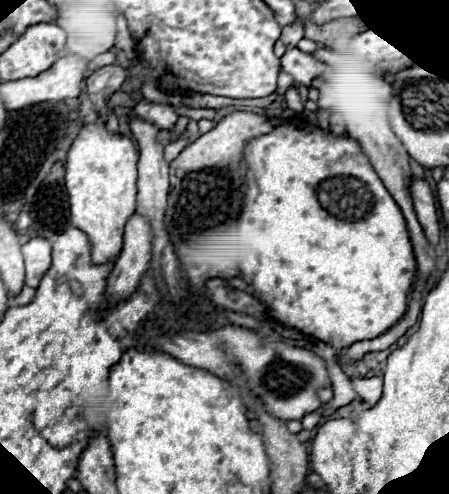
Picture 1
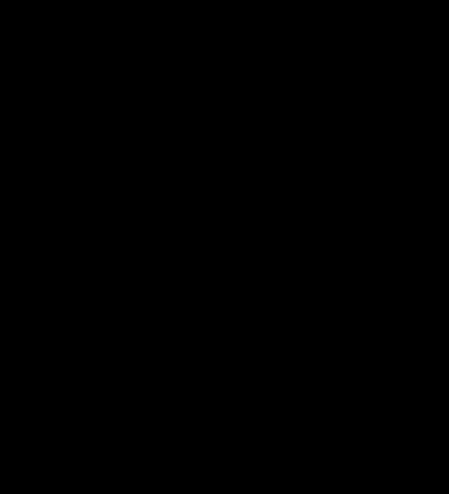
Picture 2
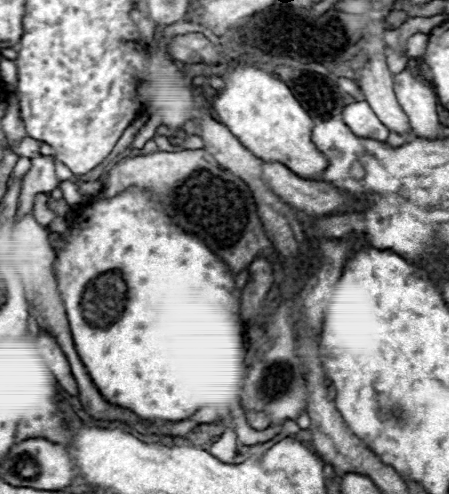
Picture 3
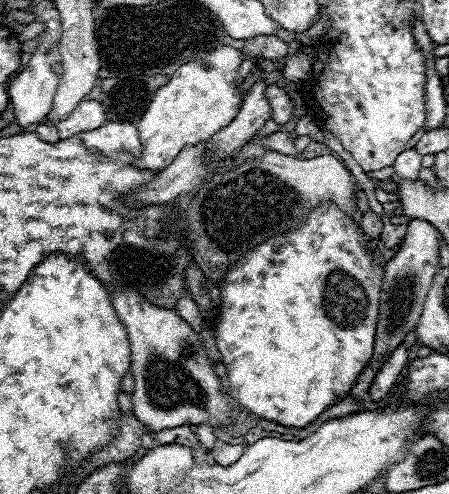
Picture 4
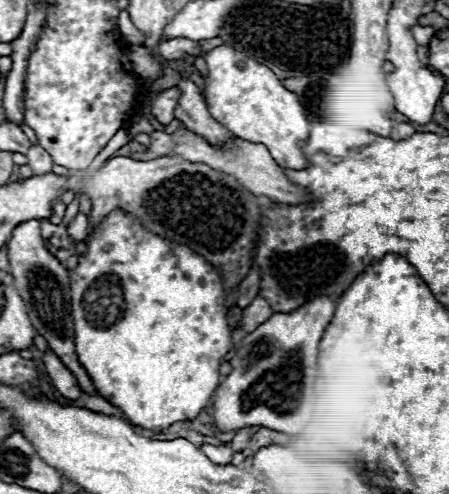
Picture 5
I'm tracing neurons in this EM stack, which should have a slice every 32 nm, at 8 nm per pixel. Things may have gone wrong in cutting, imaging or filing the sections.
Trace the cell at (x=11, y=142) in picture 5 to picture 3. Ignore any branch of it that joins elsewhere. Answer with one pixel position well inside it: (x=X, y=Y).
(x=29, y=149)

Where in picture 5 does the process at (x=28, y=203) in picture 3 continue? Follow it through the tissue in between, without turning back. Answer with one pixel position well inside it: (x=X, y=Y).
(x=40, y=163)

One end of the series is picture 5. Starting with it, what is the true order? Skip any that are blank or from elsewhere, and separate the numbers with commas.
5, 4, 1, 3

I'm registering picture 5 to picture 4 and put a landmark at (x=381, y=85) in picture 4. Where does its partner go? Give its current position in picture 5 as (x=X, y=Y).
(x=67, y=85)

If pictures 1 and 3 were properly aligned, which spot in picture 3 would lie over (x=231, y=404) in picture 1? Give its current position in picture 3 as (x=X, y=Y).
(x=331, y=361)

